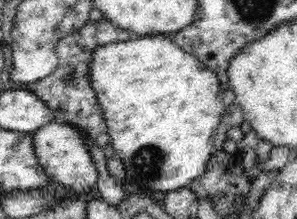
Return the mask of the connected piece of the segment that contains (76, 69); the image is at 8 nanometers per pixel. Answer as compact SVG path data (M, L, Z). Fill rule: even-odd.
M106 17L99 21L88 19L82 28L71 32L60 39L55 46L58 55L58 66L54 73L37 80L33 86L33 93L44 102L44 104L54 111L54 118L65 119L66 124L74 126L76 130L87 133L100 148L111 143L108 135L107 125L97 101L96 91L91 87L89 79L89 66L93 50L98 45L117 43L136 38L132 32L124 30Z

